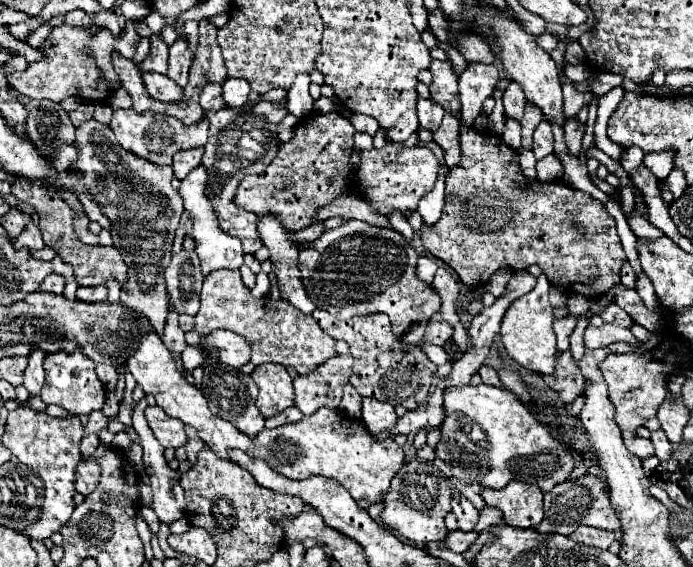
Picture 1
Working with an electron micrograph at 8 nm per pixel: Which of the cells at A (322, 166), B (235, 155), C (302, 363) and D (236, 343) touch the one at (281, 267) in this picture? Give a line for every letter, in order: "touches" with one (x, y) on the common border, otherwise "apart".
A: touches (278, 220)
B: touches (258, 232)
C: touches (295, 306)
D: apart

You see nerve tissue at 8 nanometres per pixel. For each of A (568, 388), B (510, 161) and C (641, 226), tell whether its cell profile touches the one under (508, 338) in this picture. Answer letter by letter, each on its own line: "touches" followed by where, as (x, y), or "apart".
A: touches (554, 366)
B: touches (547, 278)
C: apart

